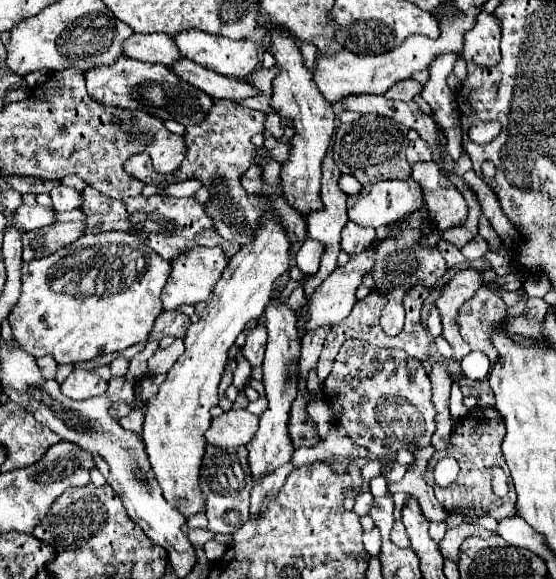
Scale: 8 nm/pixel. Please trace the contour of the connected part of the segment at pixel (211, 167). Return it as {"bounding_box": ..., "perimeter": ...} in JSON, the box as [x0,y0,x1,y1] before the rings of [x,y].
{"bounding_box":[124,100,268,246],"perimeter":[[[216,100],[208,118],[202,124],[194,124],[186,128],[186,158],[182,162],[182,166],[174,172],[174,174],[158,174],[152,168],[152,162],[148,158],[148,154],[132,154],[126,162],[124,162],[124,170],[140,180],[142,184],[174,184],[174,182],[182,182],[182,180],[190,180],[196,178],[200,180],[208,190],[210,190],[210,200],[206,202],[206,212],[212,218],[216,232],[228,240],[228,242],[236,242],[240,246],[252,242],[252,238],[256,236],[258,230],[258,222],[264,216],[264,212],[268,210],[268,198],[258,196],[258,194],[248,194],[242,184],[240,178],[242,174],[256,162],[268,156],[268,152],[256,148],[252,144],[252,136],[264,132],[264,114],[258,110],[250,110],[246,106],[240,106],[236,102],[230,100]]]}

